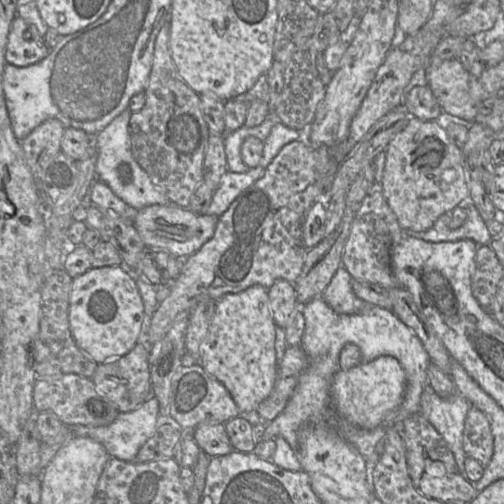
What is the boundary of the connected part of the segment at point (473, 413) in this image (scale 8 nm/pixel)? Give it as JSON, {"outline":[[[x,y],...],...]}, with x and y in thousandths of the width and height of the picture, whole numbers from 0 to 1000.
{"outline":[[[935,806],[923,833],[919,891],[929,907],[966,925],[980,901],[980,867],[962,821]]]}

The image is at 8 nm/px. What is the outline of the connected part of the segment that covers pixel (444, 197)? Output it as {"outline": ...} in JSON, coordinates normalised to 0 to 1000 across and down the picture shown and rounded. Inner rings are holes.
{"outline":[[[815,232],[774,280],[758,357],[762,391],[808,464],[853,454],[867,435],[931,399],[921,312],[895,282],[877,240],[837,240]]]}

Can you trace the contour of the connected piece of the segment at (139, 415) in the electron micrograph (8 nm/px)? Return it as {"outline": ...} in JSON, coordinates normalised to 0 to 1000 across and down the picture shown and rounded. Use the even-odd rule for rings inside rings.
{"outline":[[[310,790],[292,792],[282,804],[254,819],[236,819],[230,831],[214,845],[139,847],[143,861],[155,867],[175,867],[198,879],[218,909],[246,917],[268,917],[278,889],[300,869],[312,847],[315,827],[315,800]]]}

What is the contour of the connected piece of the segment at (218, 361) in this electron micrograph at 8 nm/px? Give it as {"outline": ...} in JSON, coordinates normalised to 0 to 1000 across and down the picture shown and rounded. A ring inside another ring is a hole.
{"outline":[[[506,563],[478,579],[450,581],[431,595],[425,625],[415,643],[411,663],[397,685],[395,720],[411,742],[427,750],[450,772],[476,819],[508,817],[514,802],[532,788],[542,772],[550,744],[550,720],[546,710],[546,671],[548,645],[542,637],[530,573],[522,567]]]}

